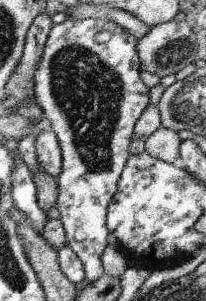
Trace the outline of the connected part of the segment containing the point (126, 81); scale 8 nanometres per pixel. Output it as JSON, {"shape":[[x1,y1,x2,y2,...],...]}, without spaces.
{"shape":[[85,18,79,21,75,19,65,19,62,23,53,25,49,29,41,59,37,61,35,69,33,69,33,95,35,95,35,102,41,108,42,117,44,118,47,128,51,129,56,135,60,153,61,153,61,171,56,177,57,195,55,200,55,207,59,211,59,219,64,229,66,244,77,254,81,265,83,265,85,282,91,283,97,277,103,275,103,268,100,262,101,254,108,243,108,231,105,225,106,222,106,207,116,191,116,183,120,176,121,170,129,156,129,145,131,143,131,135,133,135,133,127,138,120,139,115,143,113,146,105,149,105,148,88,143,85,143,81,139,78,139,60,137,53,135,53,136,39,121,27,114,24,112,21,106,22,95,18]]}

